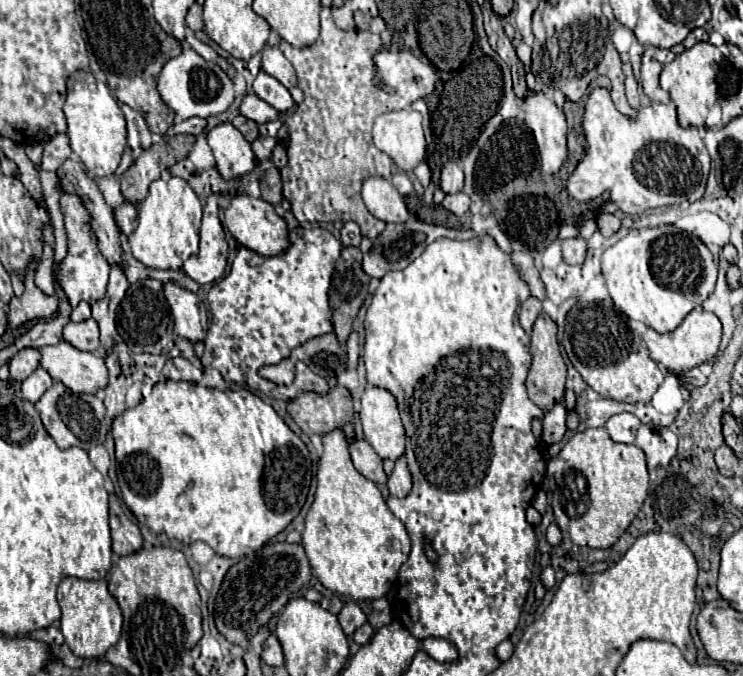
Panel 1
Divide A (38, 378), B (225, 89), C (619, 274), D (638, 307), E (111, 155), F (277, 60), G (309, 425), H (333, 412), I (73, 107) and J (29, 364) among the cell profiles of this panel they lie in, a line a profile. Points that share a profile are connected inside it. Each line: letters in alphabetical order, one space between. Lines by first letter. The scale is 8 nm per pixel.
A
B
C D
E I
F
G H
J

